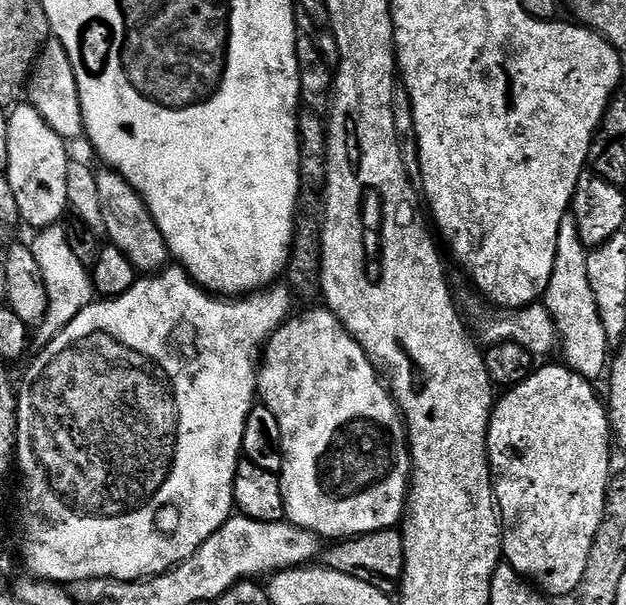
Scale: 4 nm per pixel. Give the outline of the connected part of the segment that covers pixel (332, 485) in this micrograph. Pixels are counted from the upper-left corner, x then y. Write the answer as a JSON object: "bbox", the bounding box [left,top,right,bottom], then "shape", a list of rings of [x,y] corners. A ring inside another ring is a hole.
{"bbox":[260,309,412,541],"shape":[[[321,309],[322,311],[310,311],[303,319],[297,319],[297,317],[291,318],[289,321],[282,324],[282,327],[270,338],[270,342],[264,351],[264,362],[260,369],[260,399],[271,413],[273,413],[277,419],[280,429],[282,430],[282,442],[284,444],[284,466],[280,472],[280,478],[282,486],[286,493],[286,513],[289,522],[295,523],[298,527],[303,527],[309,531],[315,531],[323,538],[332,538],[332,541],[345,541],[351,537],[357,537],[360,535],[371,535],[373,531],[389,531],[399,526],[398,522],[403,522],[404,512],[408,507],[408,480],[412,475],[412,467],[408,462],[408,428],[404,422],[404,416],[399,410],[398,404],[394,402],[393,394],[388,390],[387,384],[384,382],[383,376],[380,374],[379,368],[376,366],[373,359],[370,358],[370,354],[367,353],[365,348],[361,346],[357,337],[346,328],[342,320],[338,318],[335,312],[329,309]]]}

